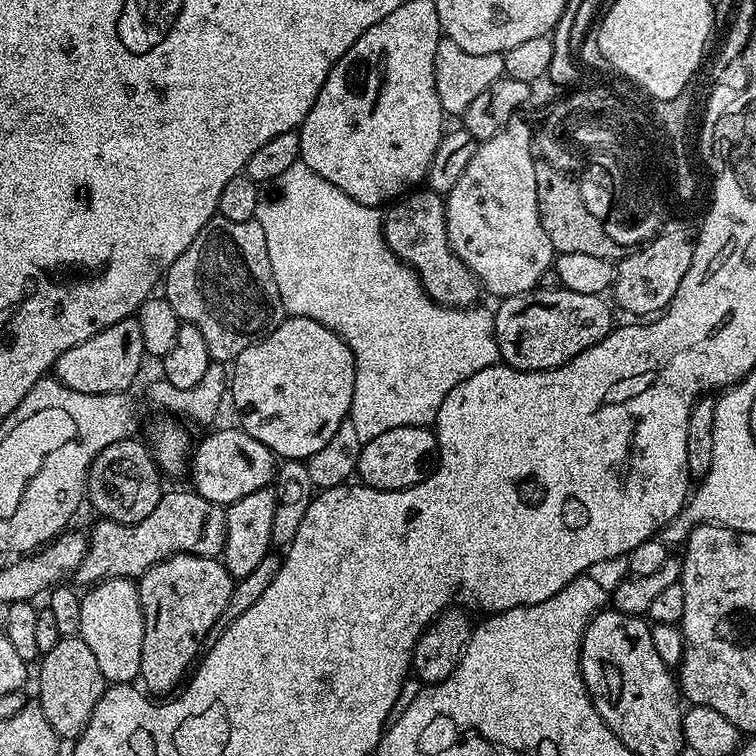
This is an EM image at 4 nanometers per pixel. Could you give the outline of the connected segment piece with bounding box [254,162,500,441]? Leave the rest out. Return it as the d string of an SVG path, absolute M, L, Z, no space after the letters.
M297 163L290 166L290 170L278 174L278 178L271 181L272 193L265 195L258 202L254 219L262 226L262 234L266 234L266 254L270 254L270 270L274 274L274 286L278 286L278 298L282 298L282 306L288 316L301 316L310 318L338 334L350 346L350 350L356 359L356 373L354 374L354 398L352 399L351 422L358 430L358 438L362 441L378 438L378 434L386 434L386 430L394 430L398 426L418 426L427 428L435 425L436 415L442 406L442 398L458 386L458 382L466 382L470 374L478 374L478 370L486 370L494 366L500 360L500 351L496 341L496 318L491 311L488 312L481 306L469 306L466 308L447 308L440 304L422 286L418 274L399 260L390 250L390 246L384 237L384 217L380 208L371 208L362 202L354 202L350 194L342 194L338 186L326 182L310 166Z

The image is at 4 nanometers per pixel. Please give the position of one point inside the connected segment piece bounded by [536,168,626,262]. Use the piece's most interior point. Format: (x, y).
(570, 228)

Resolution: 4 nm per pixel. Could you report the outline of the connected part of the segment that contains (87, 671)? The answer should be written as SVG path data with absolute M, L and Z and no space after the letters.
M79 635L61 636L50 651L43 653L39 664L38 699L43 713L61 738L68 742L75 741L86 730L94 714L94 706L98 706L98 698L102 698L104 693L106 681L102 670L98 670L98 662L94 659L90 646L86 646Z

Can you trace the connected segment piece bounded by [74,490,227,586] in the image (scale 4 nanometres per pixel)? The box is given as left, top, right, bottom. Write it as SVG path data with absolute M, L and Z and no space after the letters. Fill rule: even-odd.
M195 490L187 491L165 491L153 512L137 524L97 519L92 534L87 537L88 549L76 568L75 579L80 579L84 586L99 584L101 580L132 580L144 576L171 556L223 557L227 536L225 509L202 498Z

